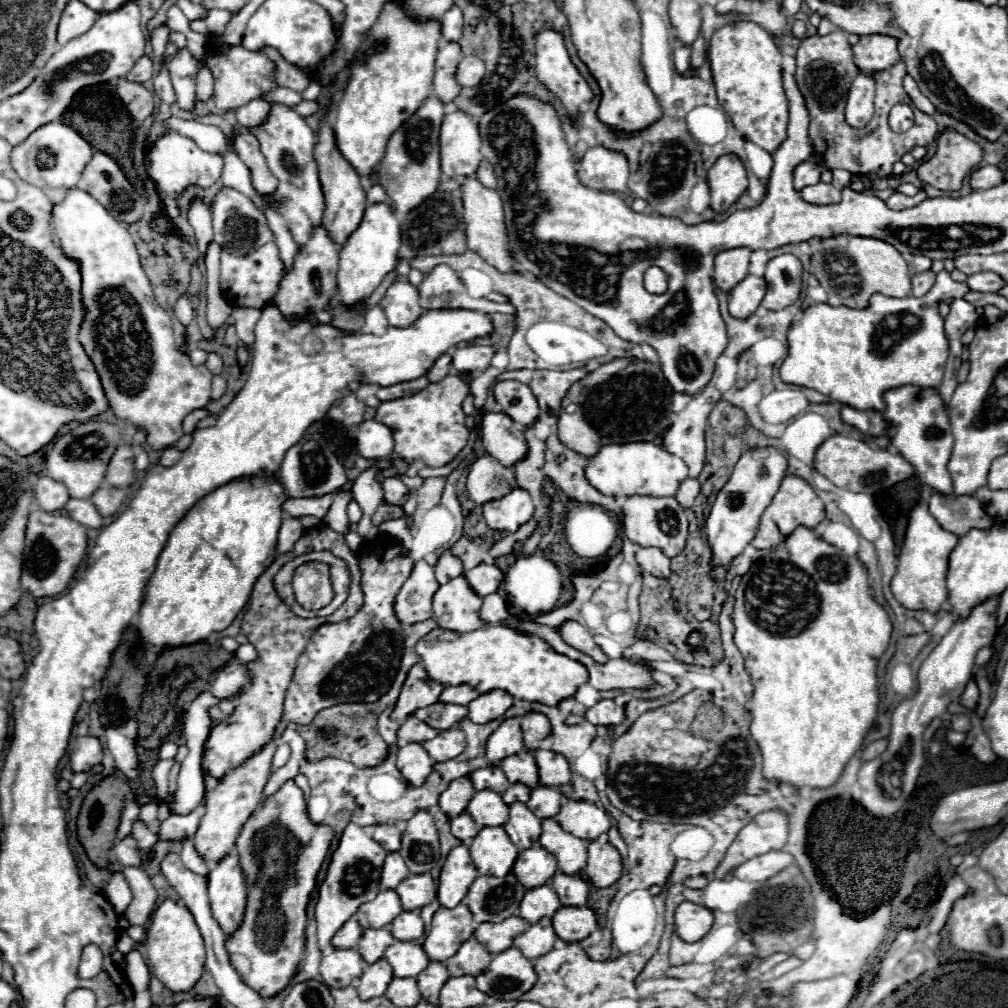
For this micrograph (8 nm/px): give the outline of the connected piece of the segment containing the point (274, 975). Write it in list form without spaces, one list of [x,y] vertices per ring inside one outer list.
[[[290,779],[258,805],[234,843],[246,875],[248,903],[242,923],[236,933],[226,937],[224,947],[240,979],[264,999],[278,995],[290,983],[292,971],[298,969],[302,941],[306,941],[308,899],[334,835],[334,827],[314,823],[308,817],[304,793]]]

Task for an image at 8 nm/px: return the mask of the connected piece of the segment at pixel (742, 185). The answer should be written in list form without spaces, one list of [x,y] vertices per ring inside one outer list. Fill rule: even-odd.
[[[722,155],[708,171],[708,187],[712,195],[712,211],[728,211],[748,187],[744,163],[736,155]]]

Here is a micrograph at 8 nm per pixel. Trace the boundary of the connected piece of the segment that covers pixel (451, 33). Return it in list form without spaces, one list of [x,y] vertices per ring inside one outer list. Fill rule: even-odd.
[[[452,5],[452,9],[448,9],[448,13],[444,13],[442,17],[442,35],[448,41],[460,41],[462,37],[462,11],[458,5]]]

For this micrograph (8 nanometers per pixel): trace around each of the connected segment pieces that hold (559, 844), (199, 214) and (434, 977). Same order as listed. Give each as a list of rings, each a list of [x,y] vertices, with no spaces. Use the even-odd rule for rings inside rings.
[[[556,819],[542,821],[542,835],[538,841],[544,849],[548,849],[556,857],[558,867],[566,875],[576,875],[586,867],[586,859],[588,859],[586,841],[566,833],[556,823]]]
[[[196,199],[196,201],[192,203],[192,207],[190,207],[188,221],[190,221],[190,225],[192,225],[194,233],[196,233],[196,241],[198,241],[198,247],[200,247],[200,255],[206,257],[208,245],[210,245],[210,241],[214,239],[210,209],[204,207],[204,203]]]
[[[430,961],[428,969],[424,969],[424,973],[420,973],[416,977],[418,981],[418,989],[422,993],[422,999],[436,1005],[438,1003],[438,993],[442,989],[442,985],[448,981],[448,969],[444,967],[444,963],[438,961]]]

